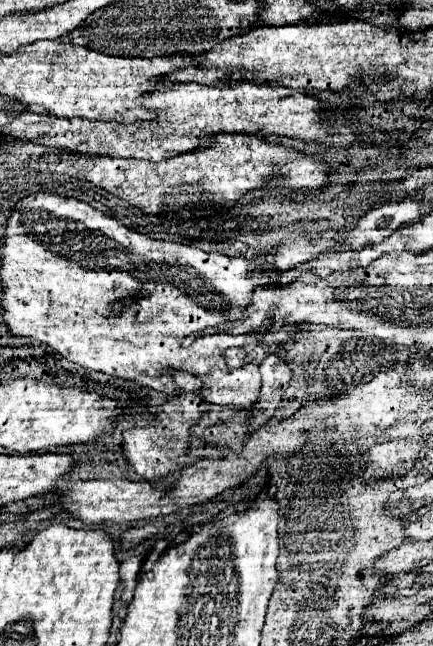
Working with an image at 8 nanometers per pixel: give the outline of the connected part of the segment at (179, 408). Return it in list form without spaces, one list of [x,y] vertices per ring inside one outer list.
[[[172,372],[172,380],[178,384],[180,392],[176,398],[176,404],[162,404],[158,406],[156,414],[156,424],[158,426],[148,426],[148,428],[130,428],[124,430],[124,448],[122,454],[124,458],[132,464],[132,468],[150,480],[150,484],[156,484],[160,478],[180,470],[182,466],[176,464],[176,458],[182,456],[190,444],[190,428],[200,420],[200,416],[208,410],[208,402],[198,398],[198,390],[202,388],[200,378],[188,374],[188,372]]]

